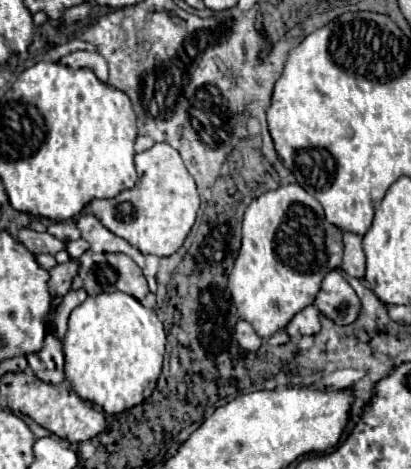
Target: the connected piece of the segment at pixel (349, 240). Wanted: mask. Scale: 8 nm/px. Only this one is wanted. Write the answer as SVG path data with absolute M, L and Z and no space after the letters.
M344 232L344 262L342 270L348 276L364 278L364 252L362 252L362 236Z

